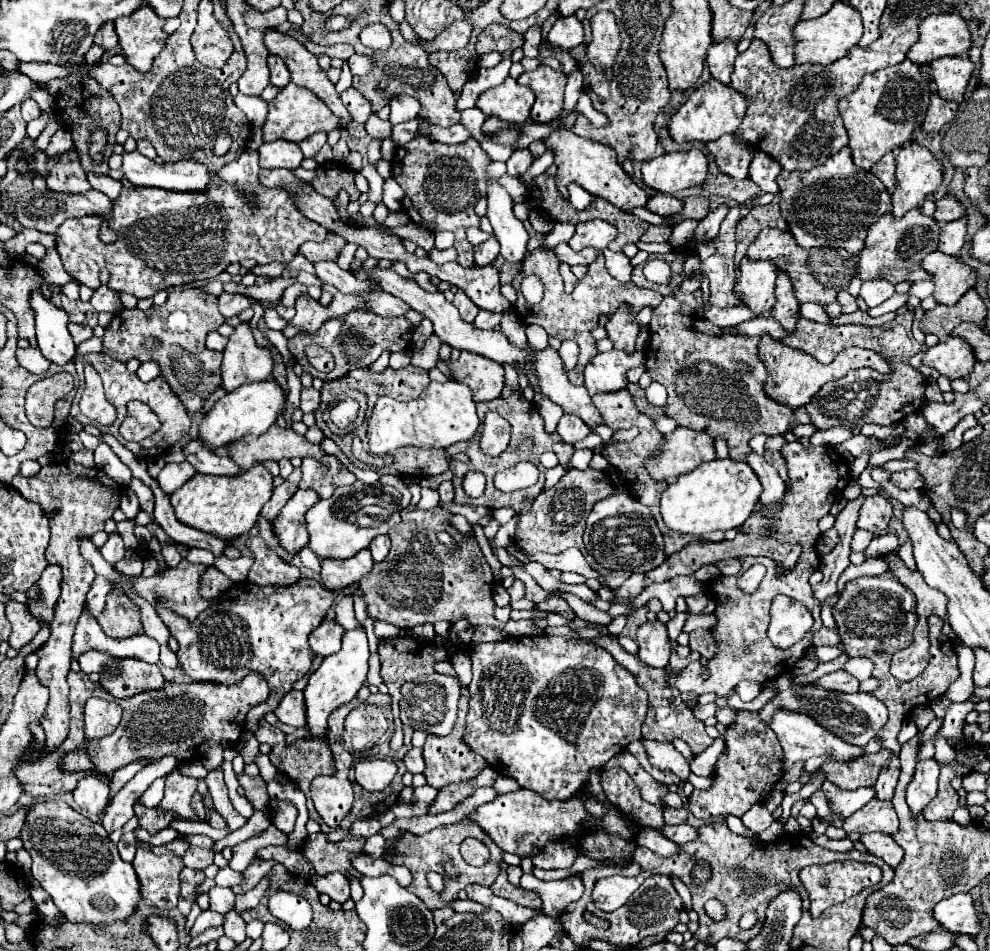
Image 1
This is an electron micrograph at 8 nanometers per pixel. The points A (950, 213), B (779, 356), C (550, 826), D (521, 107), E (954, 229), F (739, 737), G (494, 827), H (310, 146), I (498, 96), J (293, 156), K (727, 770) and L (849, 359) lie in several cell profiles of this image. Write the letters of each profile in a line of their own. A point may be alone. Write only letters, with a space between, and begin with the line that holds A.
A
B L
C G
D I
E
F K
H
J

